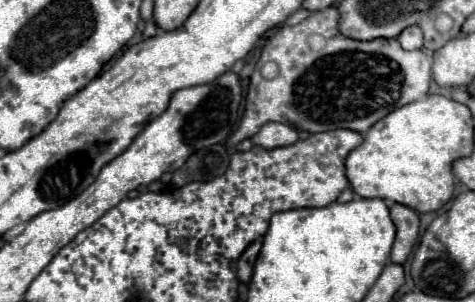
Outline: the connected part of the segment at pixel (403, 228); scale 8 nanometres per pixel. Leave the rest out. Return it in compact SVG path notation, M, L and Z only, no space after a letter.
M388 203L388 207L390 207L390 217L396 225L396 241L392 245L390 261L402 265L418 239L418 217L410 207L398 203Z

